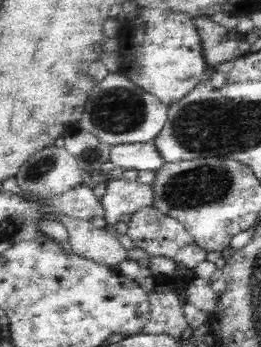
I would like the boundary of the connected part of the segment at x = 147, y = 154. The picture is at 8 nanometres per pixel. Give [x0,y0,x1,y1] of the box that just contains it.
[109,141,165,170]

